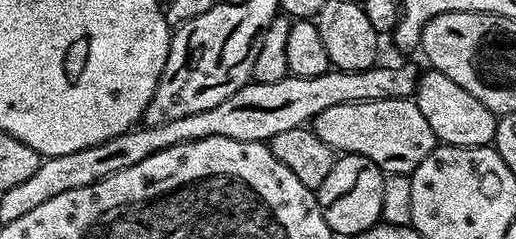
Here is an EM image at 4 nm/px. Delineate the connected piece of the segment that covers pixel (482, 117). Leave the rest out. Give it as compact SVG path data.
M429 69L428 74L421 73L416 83L414 101L422 116L426 116L426 124L434 128L434 136L446 146L486 146L496 137L497 115L482 104L466 88L458 88L450 76Z

